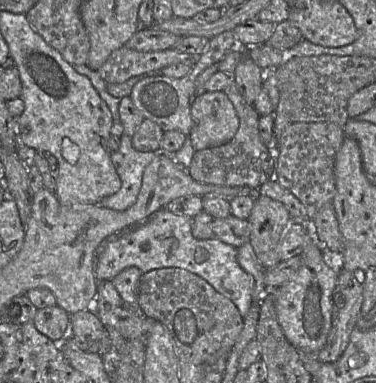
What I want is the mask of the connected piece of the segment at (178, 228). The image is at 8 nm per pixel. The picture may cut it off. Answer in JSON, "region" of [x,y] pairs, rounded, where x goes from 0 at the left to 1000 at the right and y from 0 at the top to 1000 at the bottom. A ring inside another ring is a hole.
{"region":[[[436,543],[415,551],[383,585],[285,640],[261,676],[253,708],[258,734],[298,734],[343,697],[364,697],[378,713],[423,700],[484,700],[532,721],[612,781],[649,828],[673,794],[676,726],[636,692],[630,648],[574,619],[524,627],[511,608],[511,572],[473,546]]]}

